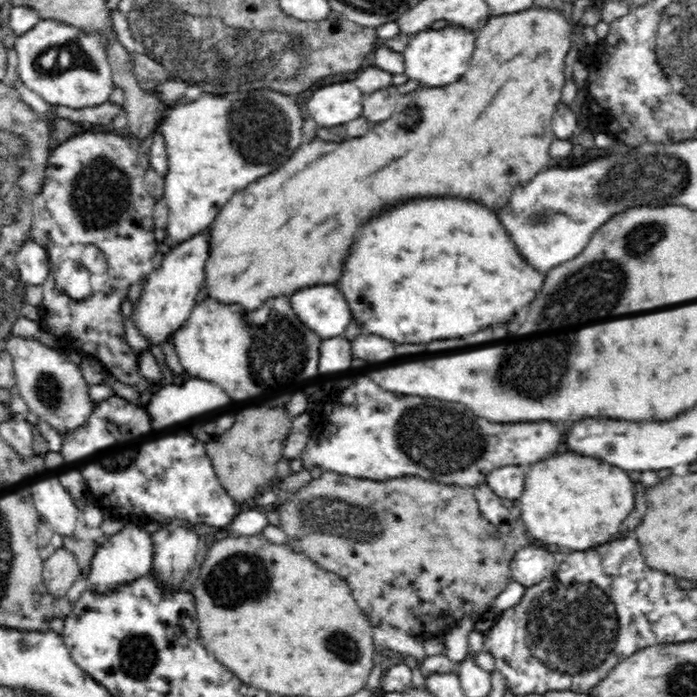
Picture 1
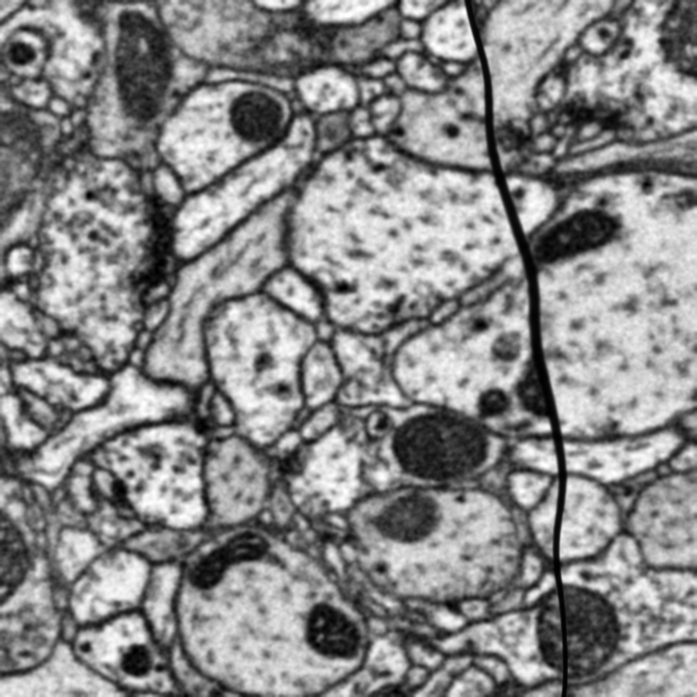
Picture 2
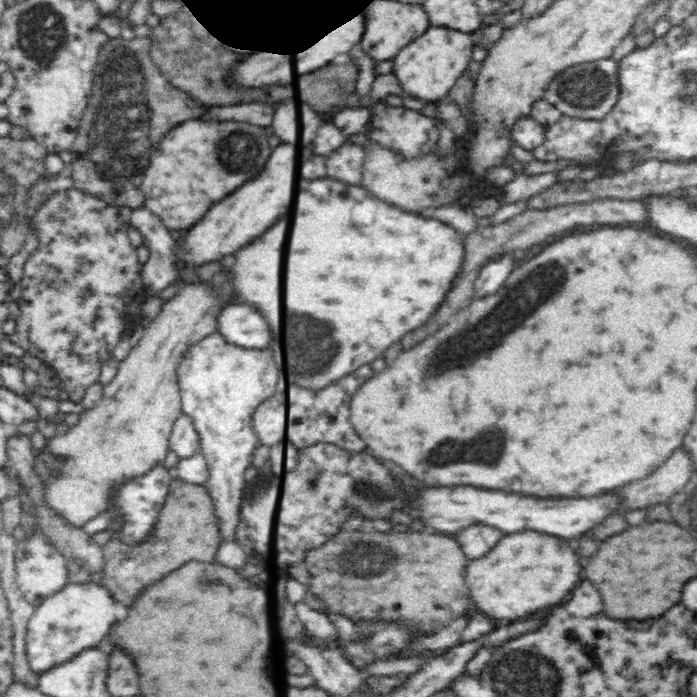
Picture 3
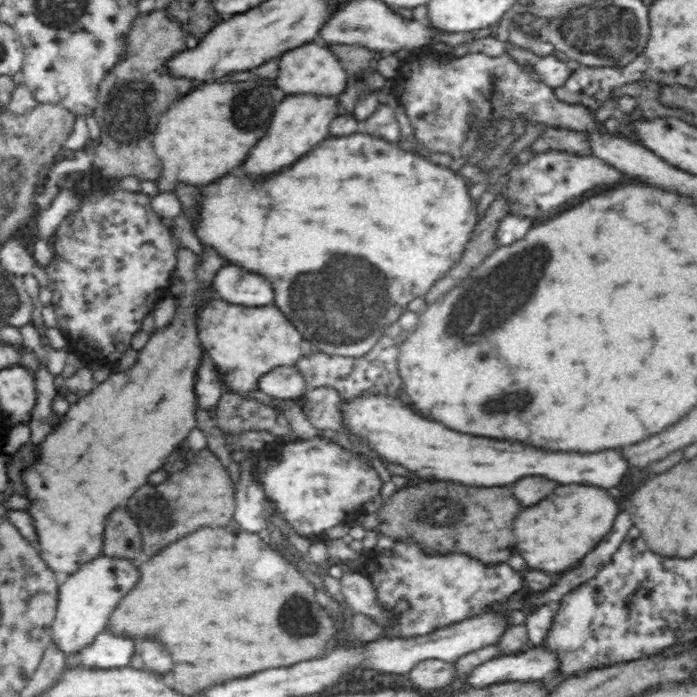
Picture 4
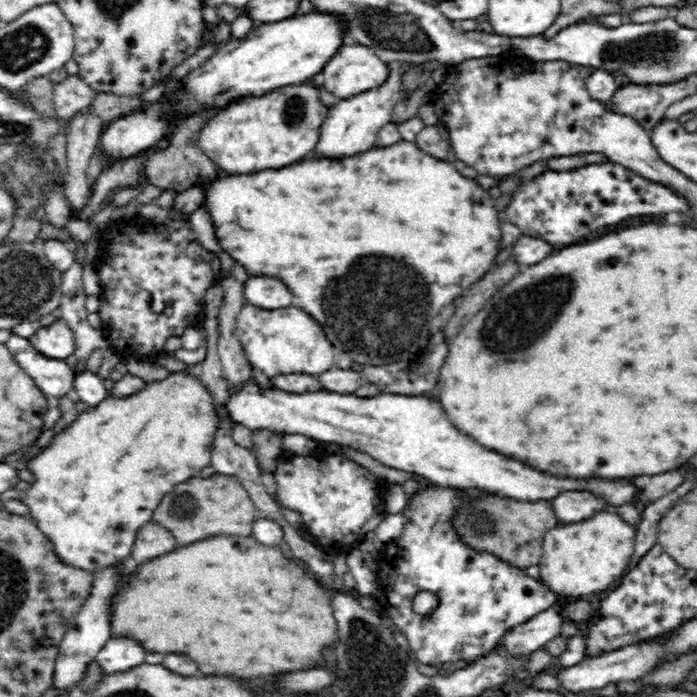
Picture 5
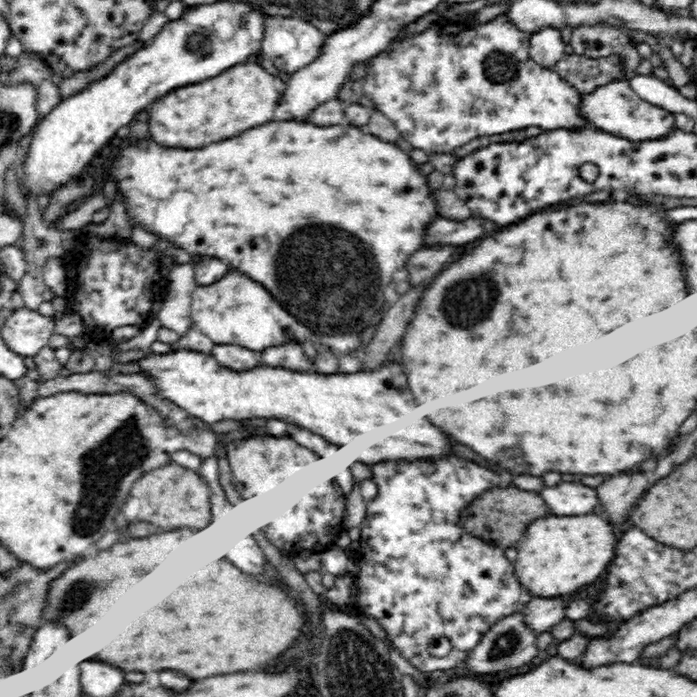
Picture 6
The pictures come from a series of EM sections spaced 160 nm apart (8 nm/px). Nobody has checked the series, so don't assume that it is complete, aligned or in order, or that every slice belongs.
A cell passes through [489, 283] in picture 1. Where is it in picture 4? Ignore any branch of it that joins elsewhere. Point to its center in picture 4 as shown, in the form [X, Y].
[352, 234]

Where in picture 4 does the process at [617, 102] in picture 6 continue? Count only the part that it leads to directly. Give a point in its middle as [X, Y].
[688, 148]

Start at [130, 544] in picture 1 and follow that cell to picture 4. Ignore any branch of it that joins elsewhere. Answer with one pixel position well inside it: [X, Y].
[86, 598]

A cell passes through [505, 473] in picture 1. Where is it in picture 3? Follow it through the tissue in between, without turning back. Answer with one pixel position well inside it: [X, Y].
[477, 542]

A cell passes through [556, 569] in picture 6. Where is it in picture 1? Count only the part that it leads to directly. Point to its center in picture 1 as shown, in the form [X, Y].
[569, 502]

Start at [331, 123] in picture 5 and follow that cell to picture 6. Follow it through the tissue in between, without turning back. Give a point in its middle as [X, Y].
[319, 83]

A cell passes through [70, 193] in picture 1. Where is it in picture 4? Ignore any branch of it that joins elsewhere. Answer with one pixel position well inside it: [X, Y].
[113, 260]

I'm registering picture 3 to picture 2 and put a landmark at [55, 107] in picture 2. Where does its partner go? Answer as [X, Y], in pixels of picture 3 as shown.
[35, 137]

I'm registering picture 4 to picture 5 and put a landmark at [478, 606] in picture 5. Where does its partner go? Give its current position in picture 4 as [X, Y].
[455, 591]

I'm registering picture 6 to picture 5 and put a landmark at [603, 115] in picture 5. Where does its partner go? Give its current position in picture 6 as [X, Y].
[550, 86]

